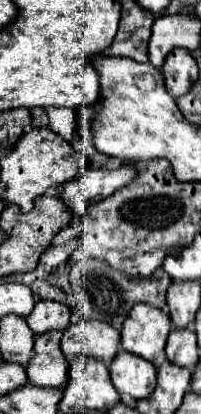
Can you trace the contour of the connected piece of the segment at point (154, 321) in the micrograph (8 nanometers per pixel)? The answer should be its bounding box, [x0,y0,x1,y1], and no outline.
[120,303,172,363]

